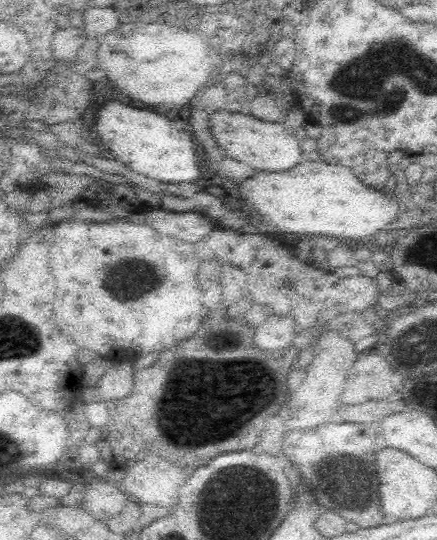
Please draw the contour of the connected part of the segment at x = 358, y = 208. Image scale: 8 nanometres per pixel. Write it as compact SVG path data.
M303 161L297 169L287 173L261 172L241 183L241 196L249 204L250 211L267 225L276 229L278 236L287 233L308 233L310 237L329 237L329 239L363 239L383 231L389 223L397 221L402 212L396 196L390 196L365 185L355 172L347 167L325 161Z

